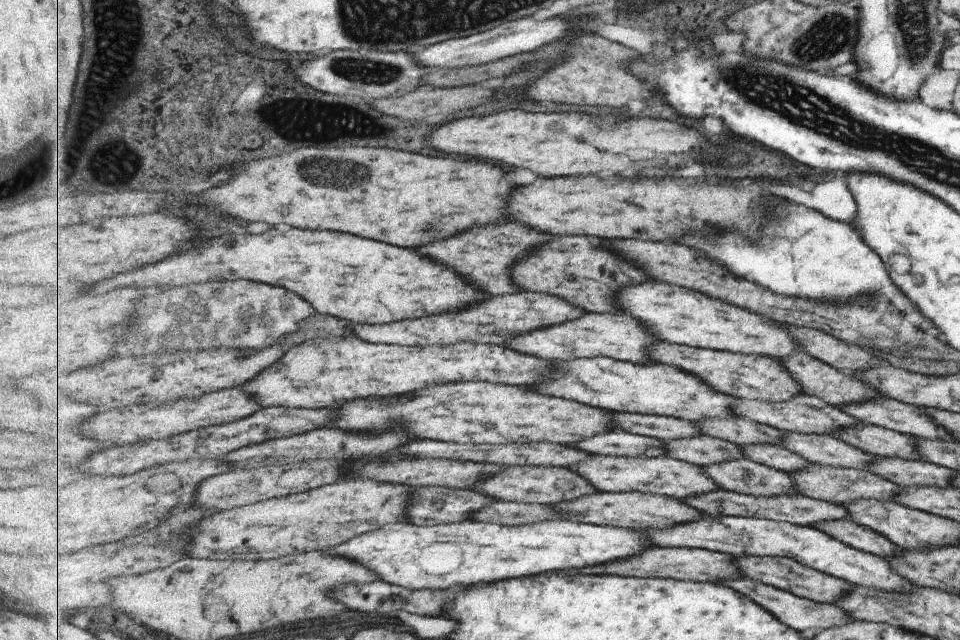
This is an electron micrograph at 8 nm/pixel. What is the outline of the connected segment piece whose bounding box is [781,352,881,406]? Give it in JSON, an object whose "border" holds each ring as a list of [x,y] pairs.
{"border":[[[791,354],[787,358],[782,358],[782,364],[791,372],[791,376],[799,382],[801,390],[806,395],[813,395],[815,398],[819,398],[827,404],[835,406],[845,406],[845,404],[851,404],[851,402],[865,402],[865,400],[871,400],[871,398],[879,398],[881,394],[877,390],[873,390],[871,386],[863,384],[857,380],[857,375],[853,373],[844,373],[843,371],[831,368],[828,364],[819,362],[815,357],[810,354]]]}

